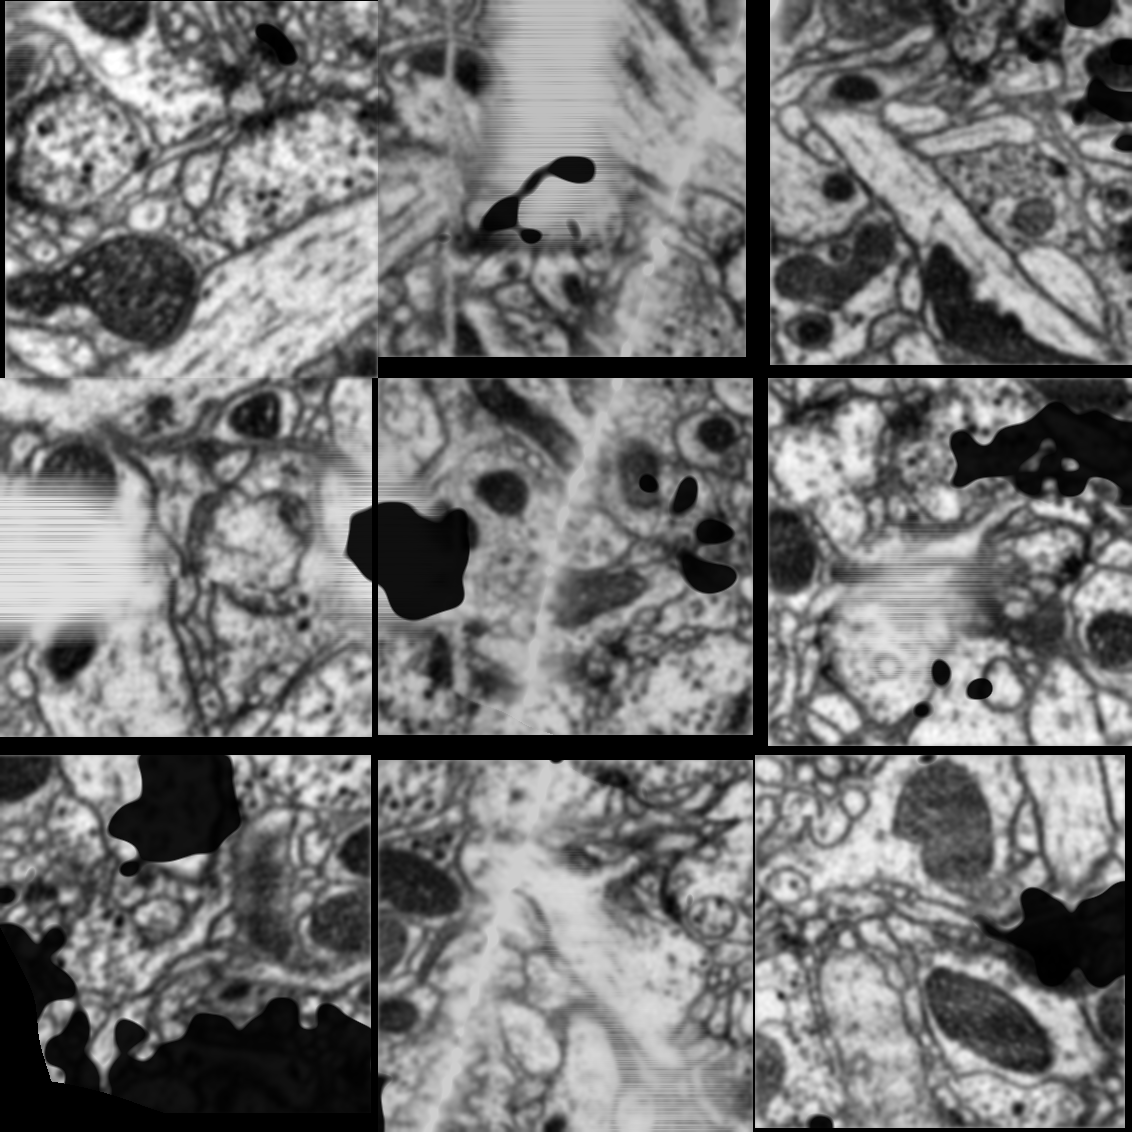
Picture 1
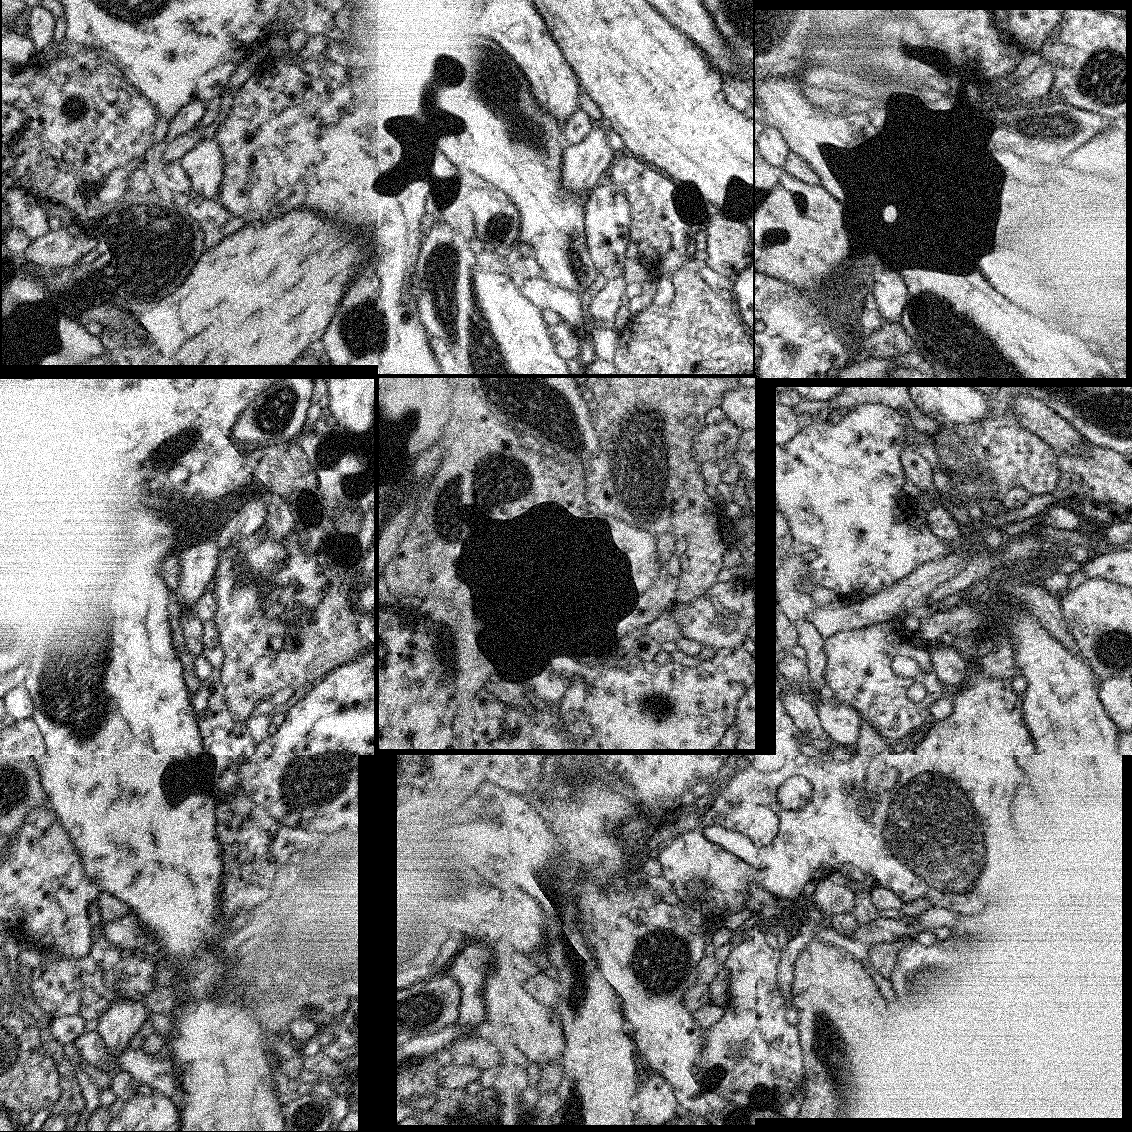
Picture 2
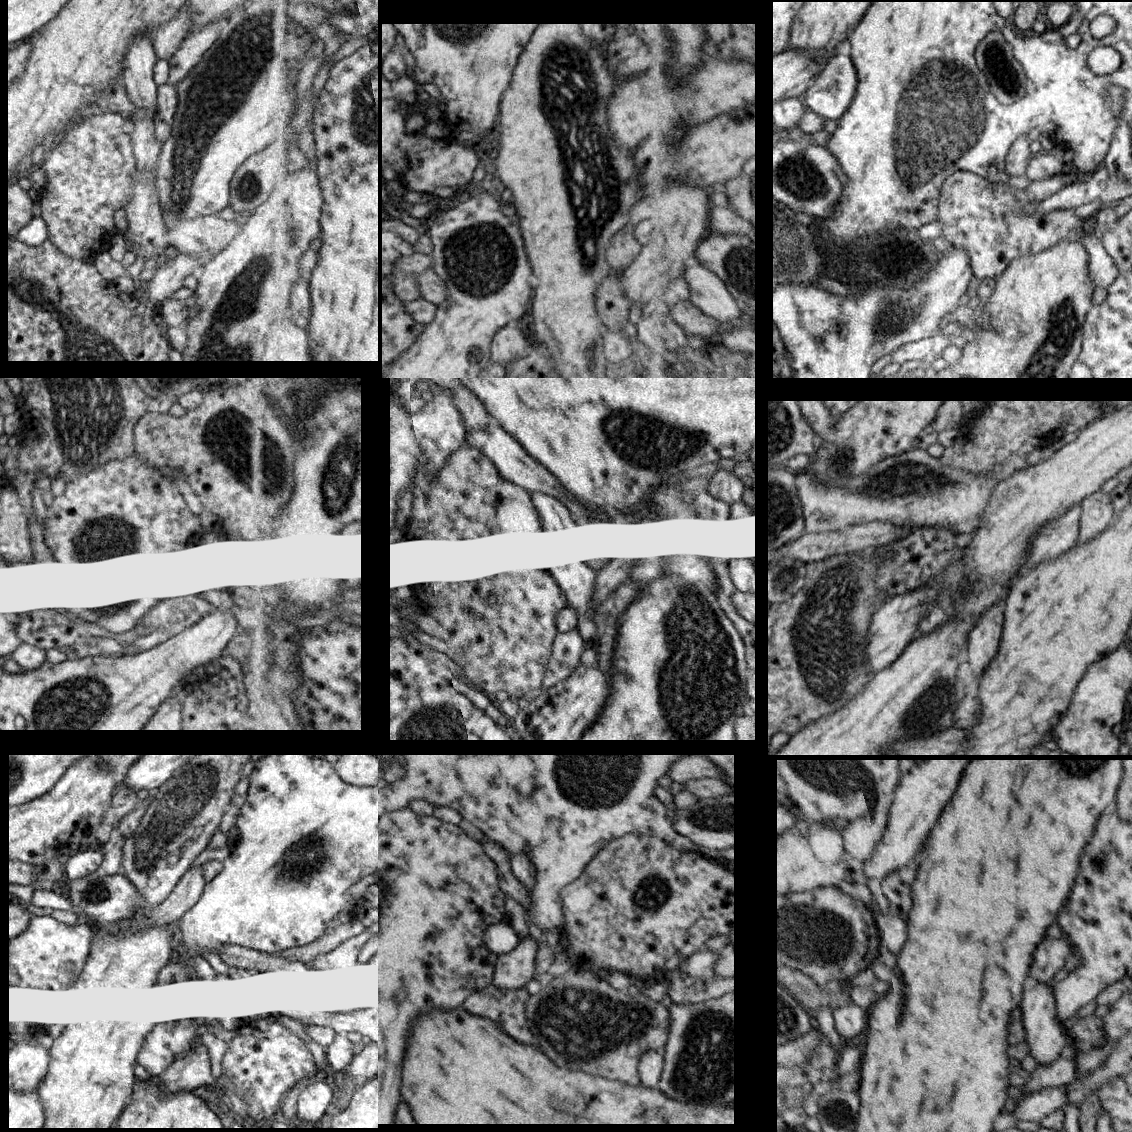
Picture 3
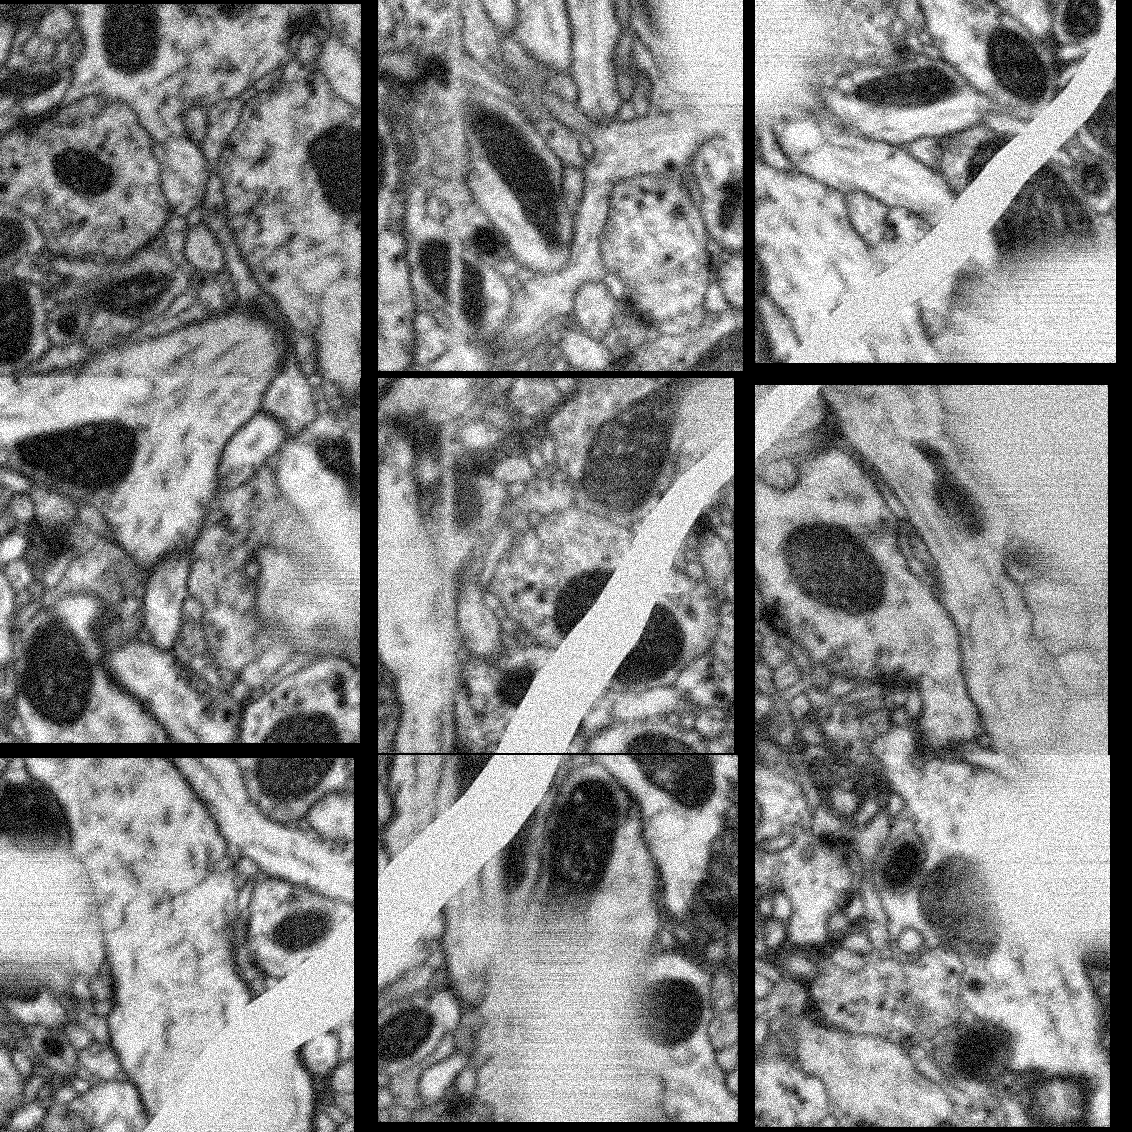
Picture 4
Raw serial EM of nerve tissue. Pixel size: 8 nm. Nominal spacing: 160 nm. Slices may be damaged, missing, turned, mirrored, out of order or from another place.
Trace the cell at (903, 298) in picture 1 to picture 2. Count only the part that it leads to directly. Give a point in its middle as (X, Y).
(891, 291)

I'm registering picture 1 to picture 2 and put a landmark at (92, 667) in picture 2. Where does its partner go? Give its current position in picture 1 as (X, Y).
(90, 645)

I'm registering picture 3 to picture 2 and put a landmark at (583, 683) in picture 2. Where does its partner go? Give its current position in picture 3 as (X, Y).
(142, 686)

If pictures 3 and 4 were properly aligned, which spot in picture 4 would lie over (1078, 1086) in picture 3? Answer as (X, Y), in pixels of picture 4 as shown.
(53, 1041)

